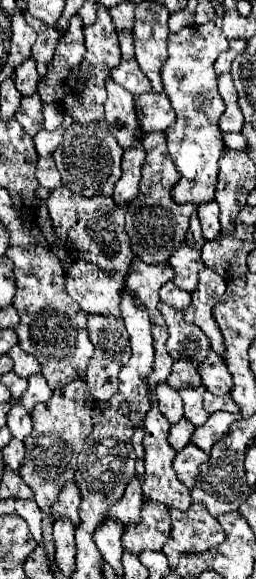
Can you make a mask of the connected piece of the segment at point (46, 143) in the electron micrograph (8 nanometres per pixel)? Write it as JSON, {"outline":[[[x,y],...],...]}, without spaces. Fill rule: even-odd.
{"outline":[[[64,113],[63,121],[58,129],[54,129],[54,131],[40,131],[40,133],[36,133],[36,137],[34,137],[34,141],[36,141],[36,151],[38,151],[38,155],[40,157],[50,157],[52,153],[54,153],[54,149],[56,149],[56,145],[64,139],[64,133],[69,126],[73,124],[74,120],[70,117],[70,114]]]}

